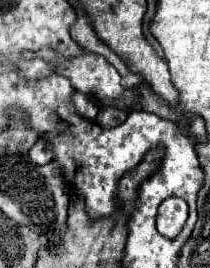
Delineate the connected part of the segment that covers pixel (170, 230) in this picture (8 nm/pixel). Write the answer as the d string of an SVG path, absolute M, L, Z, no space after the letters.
M179 197L165 199L157 213L157 231L167 239L175 239L183 229L187 215L189 215L189 207L183 199Z

